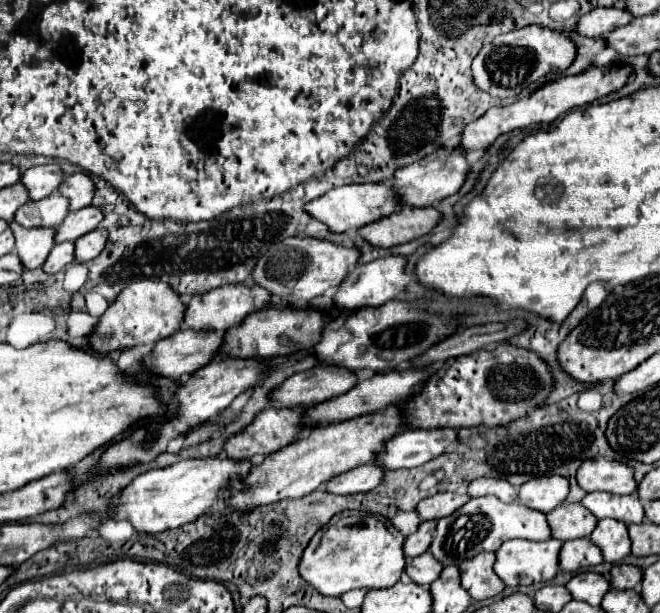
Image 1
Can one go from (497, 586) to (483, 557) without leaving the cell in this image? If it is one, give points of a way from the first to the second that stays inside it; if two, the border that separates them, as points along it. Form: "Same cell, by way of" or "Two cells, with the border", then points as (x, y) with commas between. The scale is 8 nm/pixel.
Same cell, by way of (483, 574)

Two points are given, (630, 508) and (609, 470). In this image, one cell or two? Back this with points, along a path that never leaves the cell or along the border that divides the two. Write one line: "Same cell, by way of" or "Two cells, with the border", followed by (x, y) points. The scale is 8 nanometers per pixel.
Two cells, with the border (585, 493), (606, 491), (611, 492), (615, 495), (623, 496), (637, 492)

